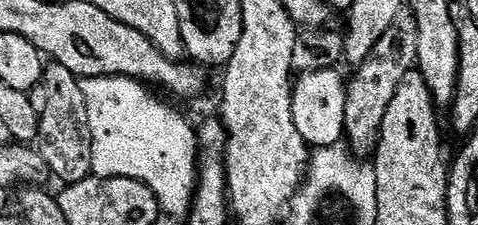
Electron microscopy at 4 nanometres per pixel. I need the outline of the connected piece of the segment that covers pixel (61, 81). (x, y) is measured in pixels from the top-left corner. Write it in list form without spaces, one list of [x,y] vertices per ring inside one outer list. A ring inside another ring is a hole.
[[[49,62],[44,68],[42,92],[44,91],[44,107],[39,108],[40,138],[38,150],[48,164],[51,174],[61,179],[61,184],[77,183],[92,175],[92,134],[90,133],[90,117],[86,113],[86,97],[82,97],[80,79],[66,65]]]

